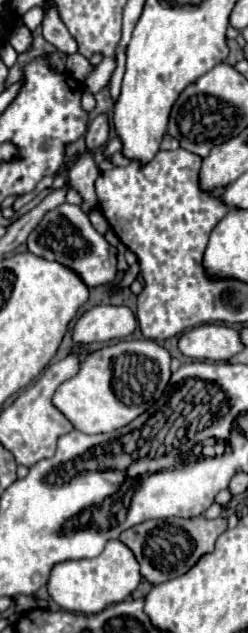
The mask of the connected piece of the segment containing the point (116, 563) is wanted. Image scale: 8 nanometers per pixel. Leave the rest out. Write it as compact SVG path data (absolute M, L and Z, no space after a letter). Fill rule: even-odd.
M118 539L106 543L104 551L94 559L78 559L78 561L64 561L52 567L48 579L48 595L56 601L64 611L72 613L100 613L104 607L112 603L120 603L132 595L132 591L140 583L140 569L138 561L134 559L132 551Z

